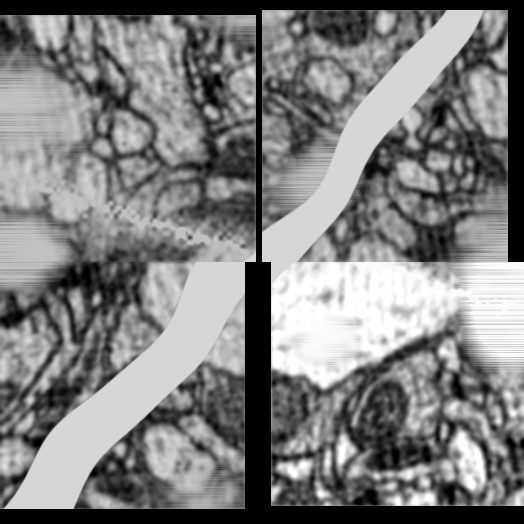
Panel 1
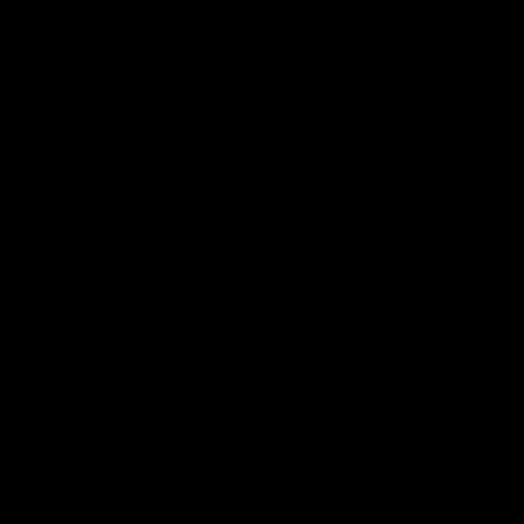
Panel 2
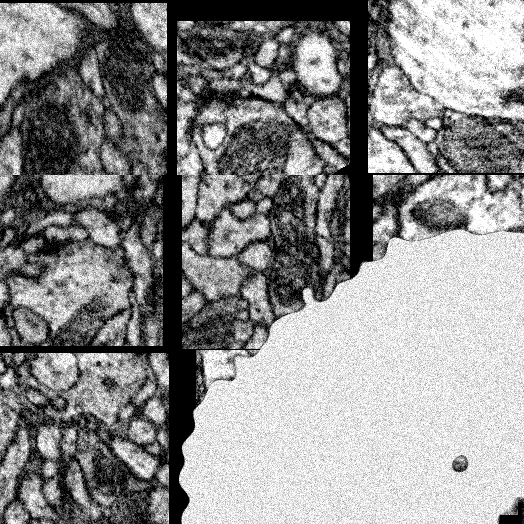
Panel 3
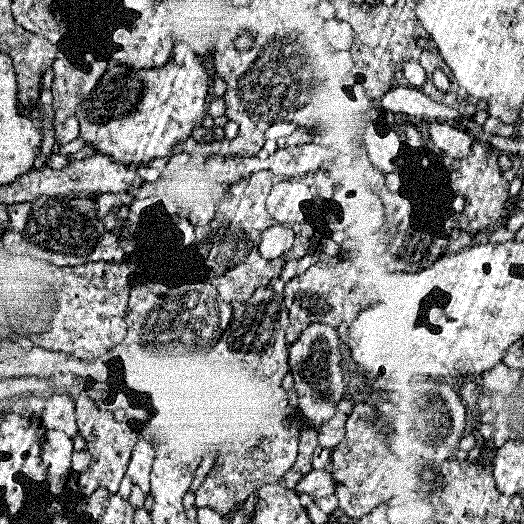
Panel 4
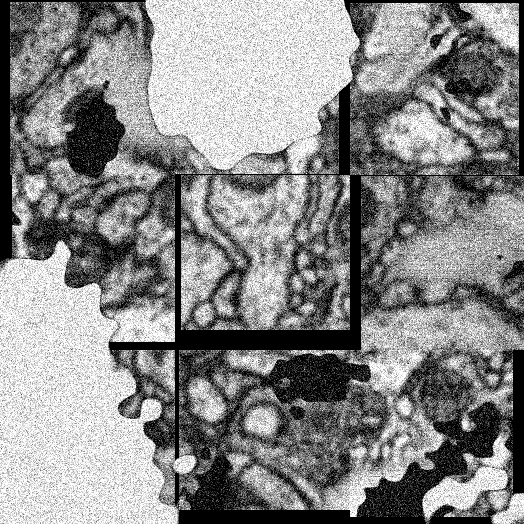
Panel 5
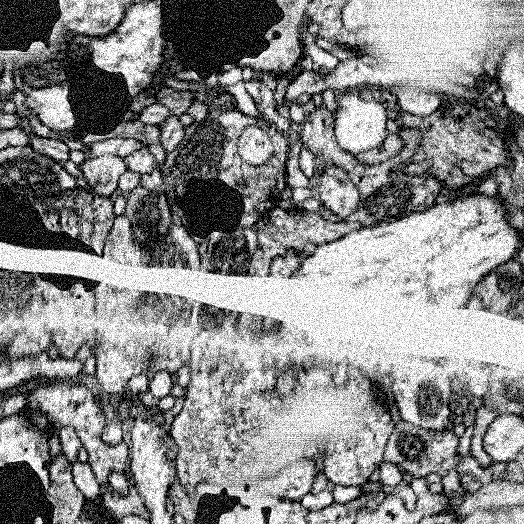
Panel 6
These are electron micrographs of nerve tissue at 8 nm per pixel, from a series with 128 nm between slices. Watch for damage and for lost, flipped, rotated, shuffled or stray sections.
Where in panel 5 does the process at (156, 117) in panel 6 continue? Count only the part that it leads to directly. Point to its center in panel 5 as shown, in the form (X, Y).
(204, 315)

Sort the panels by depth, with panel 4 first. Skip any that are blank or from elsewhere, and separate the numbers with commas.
4, 6, 5, 1, 3

